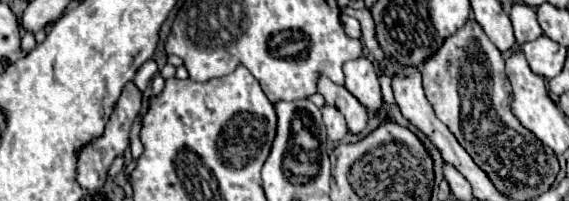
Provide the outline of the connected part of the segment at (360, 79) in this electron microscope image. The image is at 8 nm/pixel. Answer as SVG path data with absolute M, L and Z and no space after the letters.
M360 57L354 61L346 61L342 69L346 77L346 89L368 109L368 113L378 113L384 101L376 67L368 59Z

